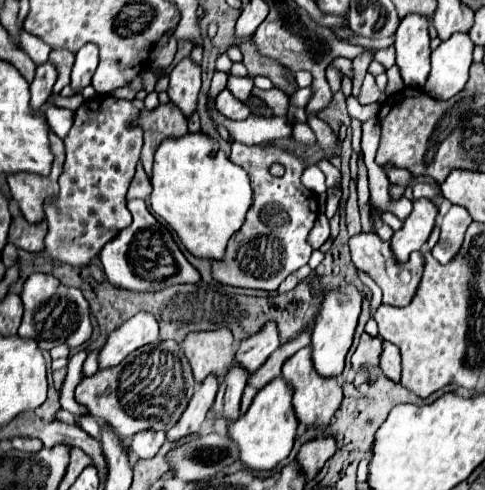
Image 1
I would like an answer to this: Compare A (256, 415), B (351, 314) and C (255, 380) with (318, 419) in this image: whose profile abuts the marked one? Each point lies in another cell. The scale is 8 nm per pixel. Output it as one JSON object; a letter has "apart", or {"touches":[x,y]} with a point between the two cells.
{"A":{"touches":[291,397]},"B":{"touches":[315,369]},"C":{"touches":[291,356]}}

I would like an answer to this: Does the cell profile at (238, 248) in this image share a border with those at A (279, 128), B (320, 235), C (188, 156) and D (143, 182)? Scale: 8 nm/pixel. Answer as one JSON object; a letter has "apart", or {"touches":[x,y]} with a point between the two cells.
{"A":{"touches":[251,144]},"B":{"touches":[310,230]},"C":{"touches":[247,209]},"D":"apart"}

